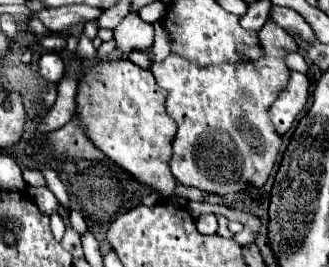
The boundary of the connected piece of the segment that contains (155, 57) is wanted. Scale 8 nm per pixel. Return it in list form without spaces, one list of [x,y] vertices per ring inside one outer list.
[[[157,21],[157,23],[155,23],[155,43],[153,43],[153,47],[151,47],[151,61],[153,61],[153,63],[159,63],[159,61],[163,61],[167,55],[169,55],[169,43],[167,43],[167,39],[165,39],[161,21]]]

